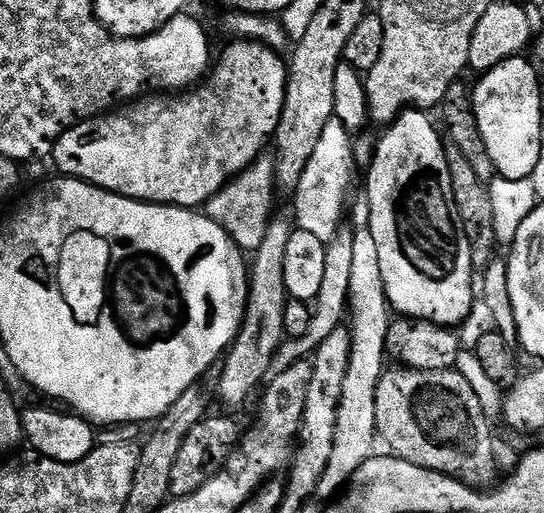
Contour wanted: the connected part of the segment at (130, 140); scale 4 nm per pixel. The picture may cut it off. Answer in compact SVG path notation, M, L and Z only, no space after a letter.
M248 39L234 40L234 45L221 57L221 62L212 66L207 79L202 80L192 91L182 92L180 95L149 95L138 99L116 112L110 111L100 117L91 117L87 121L79 121L72 125L53 145L51 161L57 164L58 174L75 181L85 181L88 185L98 185L108 193L118 193L121 197L131 197L135 201L148 201L155 205L176 205L178 209L196 210L204 206L206 201L214 197L224 185L228 185L233 178L243 172L247 166L253 164L258 157L266 152L265 144L270 144L271 138L276 134L277 124L285 106L285 88L289 82L289 70L286 58L278 50L262 45L260 41Z

